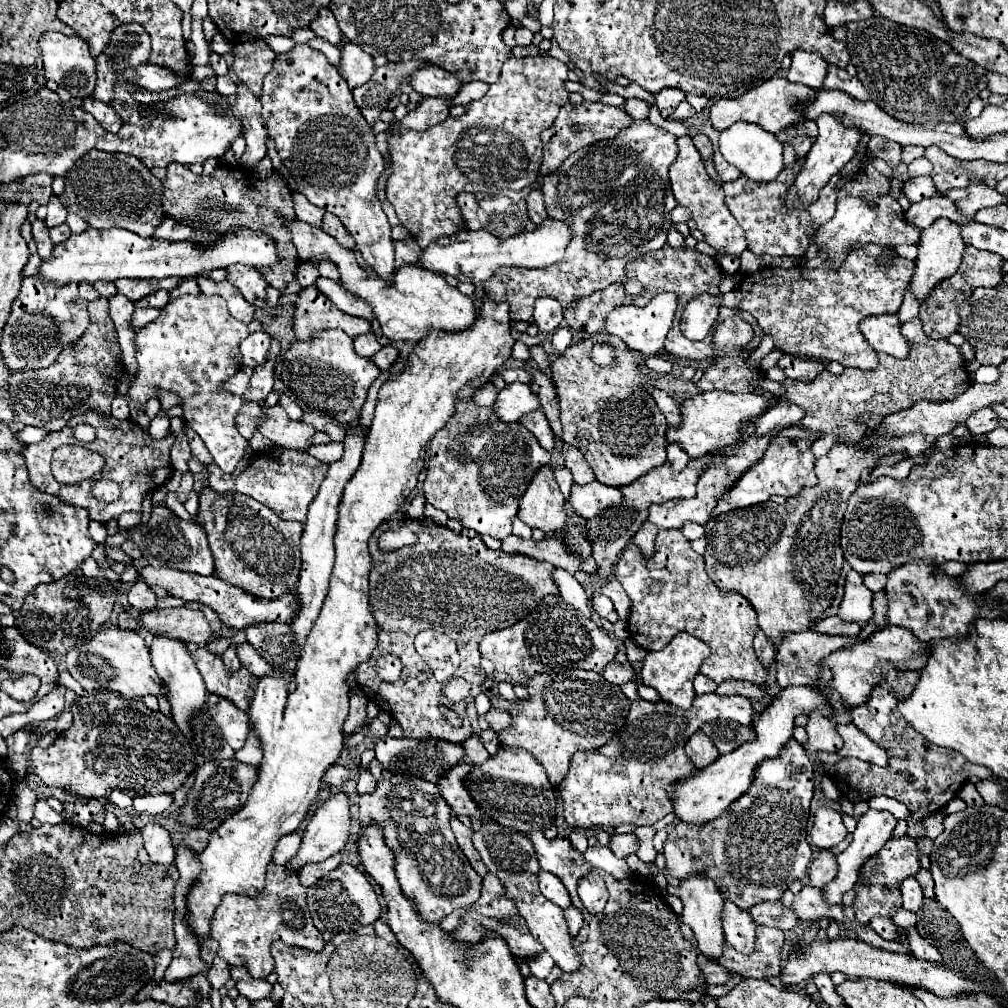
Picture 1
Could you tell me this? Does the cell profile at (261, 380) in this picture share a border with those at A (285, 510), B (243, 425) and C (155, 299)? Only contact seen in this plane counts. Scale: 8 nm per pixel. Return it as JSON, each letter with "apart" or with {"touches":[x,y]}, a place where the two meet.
{"A":"apart","B":{"touches":[255,401]},"C":"apart"}

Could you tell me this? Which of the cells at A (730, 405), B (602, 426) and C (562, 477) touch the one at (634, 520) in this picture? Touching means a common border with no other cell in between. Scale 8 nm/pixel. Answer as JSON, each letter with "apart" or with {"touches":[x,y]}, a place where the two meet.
{"A":{"touches":[702,455]},"B":{"touches":[643,476]},"C":"apart"}

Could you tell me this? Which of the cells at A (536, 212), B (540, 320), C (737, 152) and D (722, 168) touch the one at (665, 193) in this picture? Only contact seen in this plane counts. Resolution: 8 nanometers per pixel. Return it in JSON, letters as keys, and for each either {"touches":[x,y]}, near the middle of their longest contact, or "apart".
{"A":{"touches":[544,202]},"B":{"touches":[550,298]},"C":"apart","D":"apart"}

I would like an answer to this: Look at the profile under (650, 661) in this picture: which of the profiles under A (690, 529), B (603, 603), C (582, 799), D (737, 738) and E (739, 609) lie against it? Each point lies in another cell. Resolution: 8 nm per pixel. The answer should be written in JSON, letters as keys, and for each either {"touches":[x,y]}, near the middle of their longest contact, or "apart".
{"A":"apart","B":"apart","C":{"touches":[679,706]},"D":"apart","E":{"touches":[696,638]}}

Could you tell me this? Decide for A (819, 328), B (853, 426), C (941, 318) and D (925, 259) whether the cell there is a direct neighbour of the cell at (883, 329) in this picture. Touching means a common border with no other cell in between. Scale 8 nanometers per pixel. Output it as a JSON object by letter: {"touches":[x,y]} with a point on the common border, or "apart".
{"A":{"touches":[864,334]},"B":{"touches":[909,347]},"C":"apart","D":"apart"}

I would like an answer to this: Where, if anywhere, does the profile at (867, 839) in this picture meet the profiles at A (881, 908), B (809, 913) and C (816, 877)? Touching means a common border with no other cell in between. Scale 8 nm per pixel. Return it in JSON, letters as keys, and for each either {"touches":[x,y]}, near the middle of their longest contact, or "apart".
{"A":{"touches":[867,860]},"B":{"touches":[827,900]},"C":{"touches":[836,873]}}

